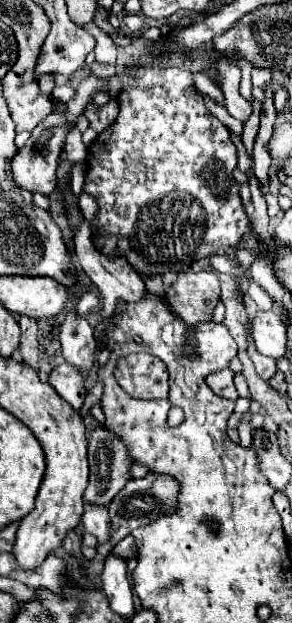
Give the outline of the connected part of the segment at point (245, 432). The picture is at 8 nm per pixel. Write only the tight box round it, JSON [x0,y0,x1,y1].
[239,415,251,447]

